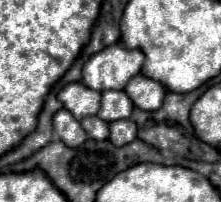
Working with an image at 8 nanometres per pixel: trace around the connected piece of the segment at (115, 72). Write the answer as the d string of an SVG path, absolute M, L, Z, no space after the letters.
M116 42L88 58L82 68L82 84L98 92L112 88L124 90L124 84L140 72L142 64L144 54L140 50L130 50L122 42Z

